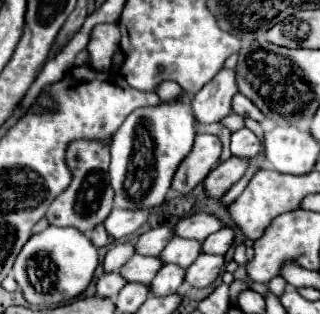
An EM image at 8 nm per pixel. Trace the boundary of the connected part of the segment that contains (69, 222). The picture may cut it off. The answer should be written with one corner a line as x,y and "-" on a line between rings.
74,141
66,149
66,165
72,169
72,183
64,189
56,201
50,205
46,217
50,225
76,227
82,233
90,233
98,223
108,217
114,205
114,193
108,185
108,161
110,161
110,141

